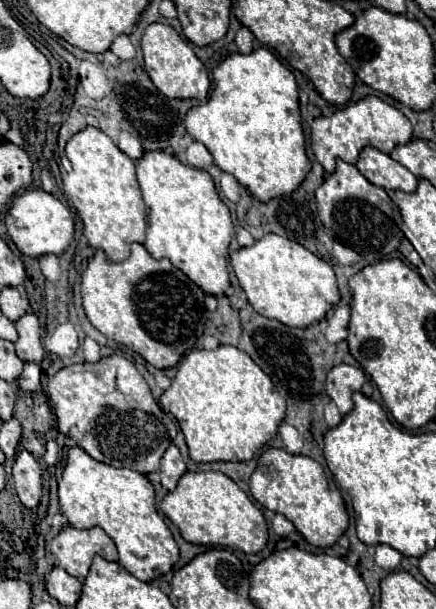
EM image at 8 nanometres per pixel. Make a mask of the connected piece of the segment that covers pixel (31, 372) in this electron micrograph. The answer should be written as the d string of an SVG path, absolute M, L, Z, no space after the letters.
M25 362L23 374L17 378L17 384L19 384L19 388L25 390L25 392L35 392L35 390L41 388L39 376L41 376L41 368L39 368L39 364Z

